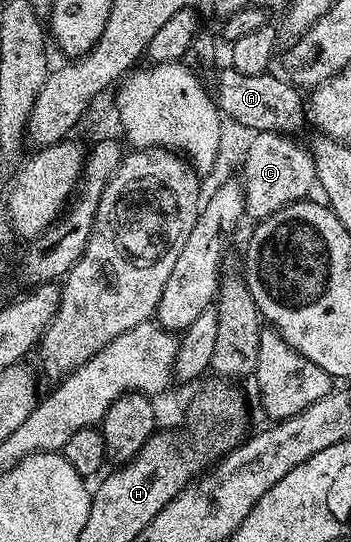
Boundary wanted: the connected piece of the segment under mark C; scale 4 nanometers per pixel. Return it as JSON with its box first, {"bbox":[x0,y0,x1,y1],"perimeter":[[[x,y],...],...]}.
{"bbox":[243,130,317,220],"perimeter":[[[263,130],[252,135],[249,147],[245,150],[245,178],[243,177],[243,189],[245,192],[245,214],[260,220],[271,216],[279,208],[283,208],[289,202],[299,202],[310,197],[309,189],[317,186],[317,173],[313,163],[312,153],[305,150],[297,142],[292,142],[292,137],[276,134],[270,130]]]}

